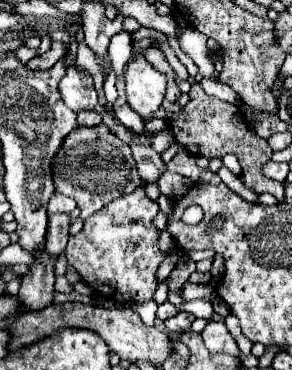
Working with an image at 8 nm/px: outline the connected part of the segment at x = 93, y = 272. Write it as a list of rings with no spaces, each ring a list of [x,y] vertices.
[[[137,188],[135,192],[121,196],[119,200],[113,200],[111,204],[103,206],[99,212],[91,214],[85,220],[83,230],[77,232],[75,236],[69,236],[69,244],[65,248],[67,262],[81,274],[81,280],[95,290],[95,296],[113,302],[147,302],[153,298],[157,290],[155,272],[165,258],[165,254],[157,246],[159,230],[153,226],[153,218],[157,212],[159,212],[157,202],[149,200],[143,188]]]

